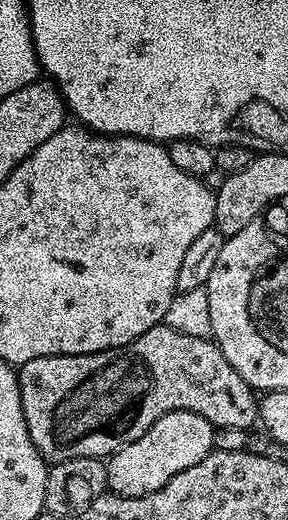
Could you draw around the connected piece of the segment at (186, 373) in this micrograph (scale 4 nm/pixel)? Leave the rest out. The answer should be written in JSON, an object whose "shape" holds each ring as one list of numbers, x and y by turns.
{"shape":[[164,324,151,328,143,332,135,340,131,340,127,345,119,348,111,348,103,352,91,352,90,354,60,354,59,356,39,356,35,360,27,360,17,370,17,379,19,380,19,392,21,393,21,403,23,404,23,416,27,420,27,432,35,444,35,448,47,460,53,462,62,462,72,458,99,458,108,459,110,454,114,454,119,448,131,444,131,440,139,440,155,420,159,420,164,414,170,414,176,410,190,410,199,416,203,416,214,428,222,426,223,428,239,428,240,430,249,430,252,422,256,423,259,418,259,398,255,391,227,364,223,352,218,348,216,342,209,338,200,338,199,336,187,336,183,332,175,332,175,328]]}

